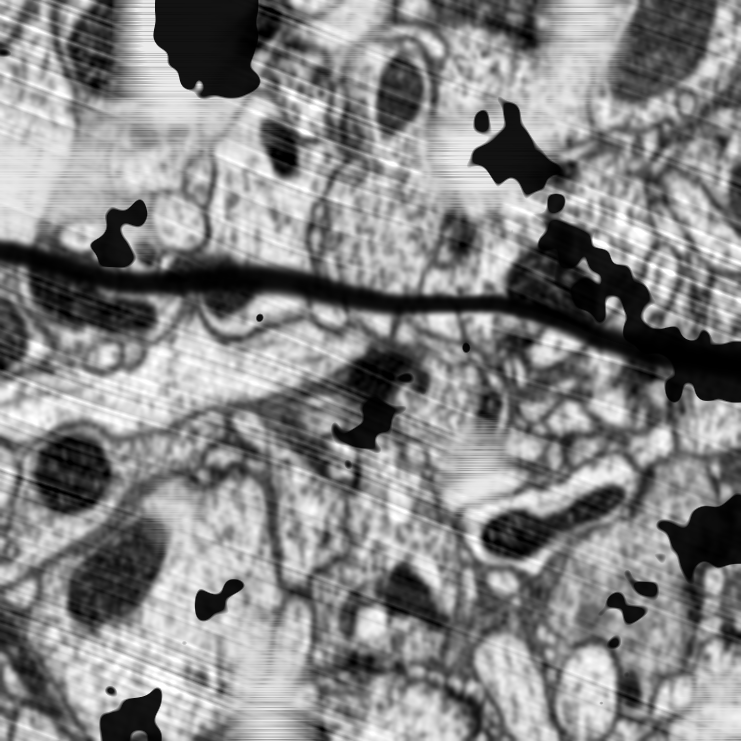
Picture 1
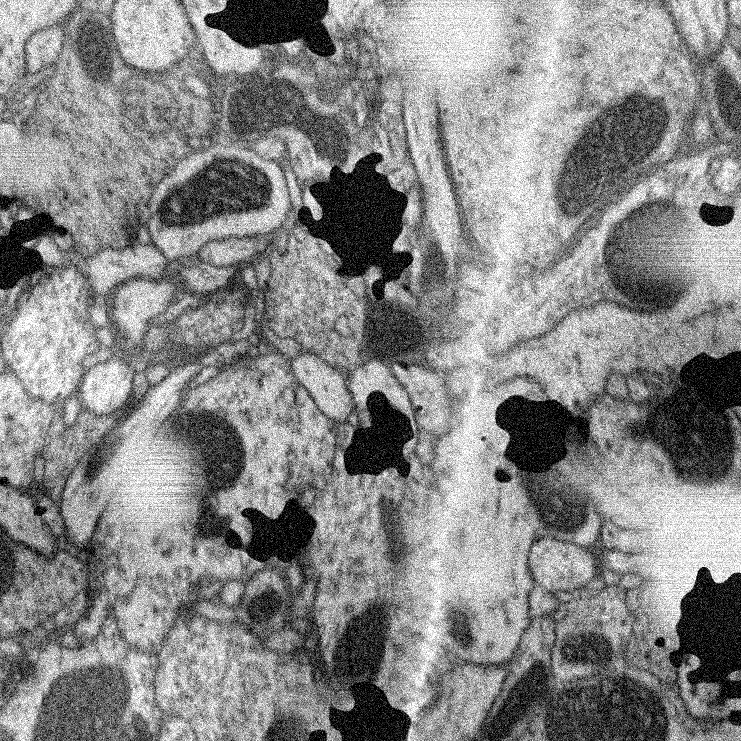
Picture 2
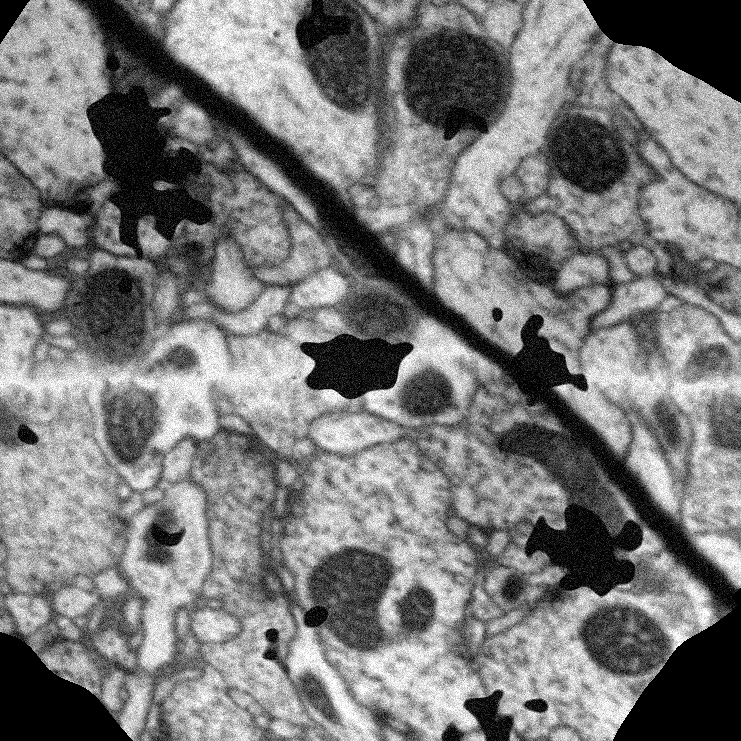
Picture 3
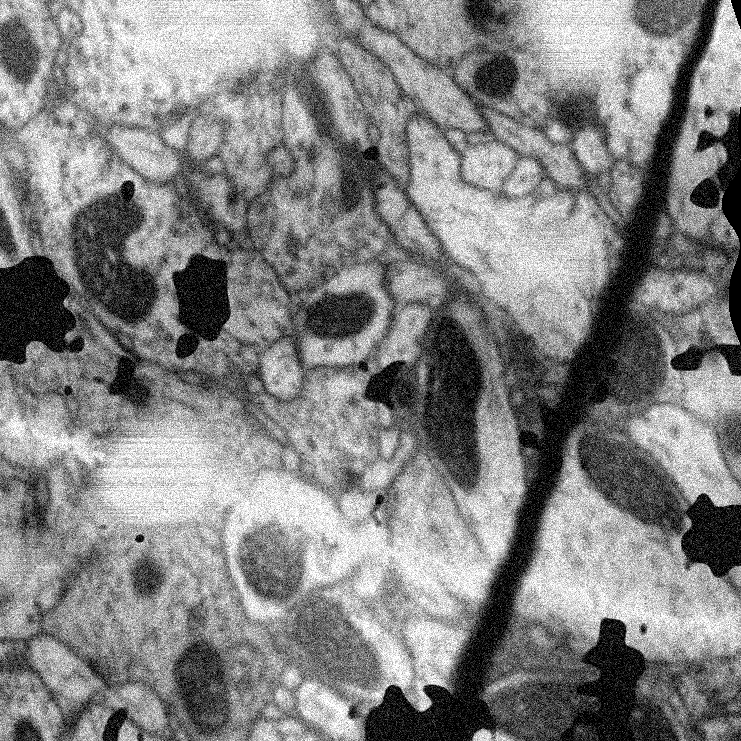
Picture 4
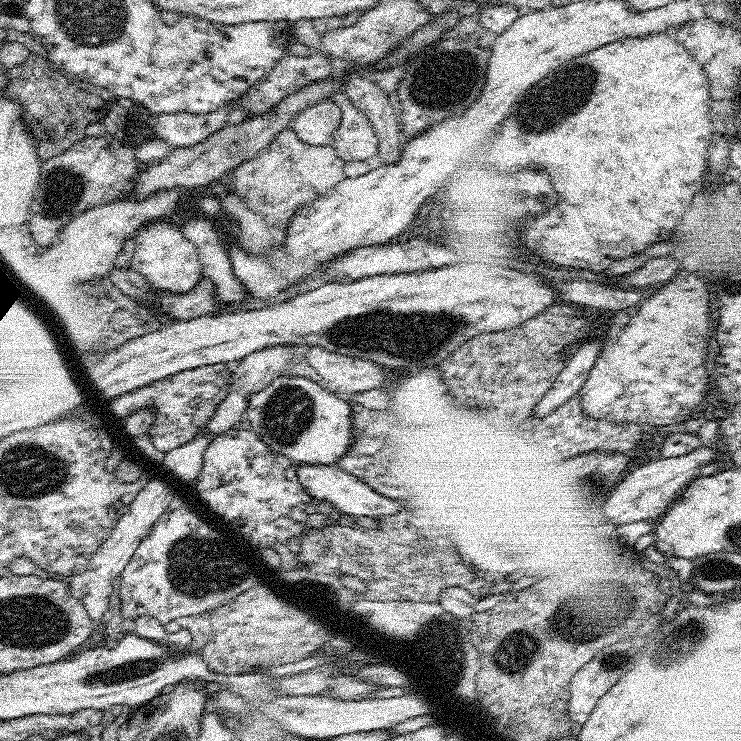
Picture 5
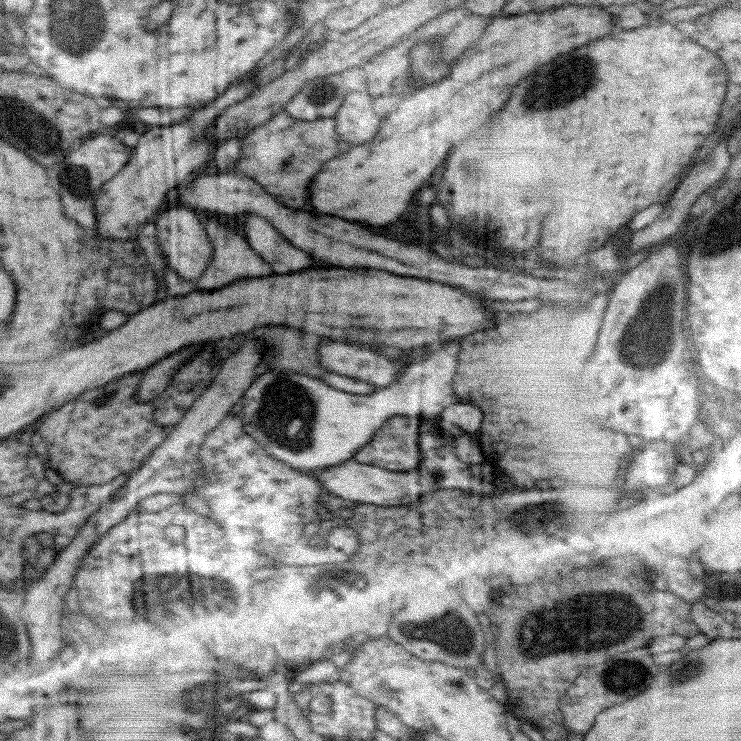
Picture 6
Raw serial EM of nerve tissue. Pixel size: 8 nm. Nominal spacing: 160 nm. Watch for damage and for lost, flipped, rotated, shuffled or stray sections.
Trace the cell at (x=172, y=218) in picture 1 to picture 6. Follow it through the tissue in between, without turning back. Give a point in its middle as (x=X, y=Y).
(x=182, y=235)

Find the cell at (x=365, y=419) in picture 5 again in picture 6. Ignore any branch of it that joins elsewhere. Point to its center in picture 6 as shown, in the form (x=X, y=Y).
(x=394, y=450)

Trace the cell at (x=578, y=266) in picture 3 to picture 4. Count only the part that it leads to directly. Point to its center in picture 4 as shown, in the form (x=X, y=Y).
(x=548, y=210)

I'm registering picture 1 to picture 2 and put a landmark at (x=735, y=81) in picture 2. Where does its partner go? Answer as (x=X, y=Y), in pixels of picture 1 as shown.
(x=2, y=634)

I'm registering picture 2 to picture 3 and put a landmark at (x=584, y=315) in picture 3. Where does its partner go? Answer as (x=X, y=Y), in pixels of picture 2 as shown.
(x=564, y=528)

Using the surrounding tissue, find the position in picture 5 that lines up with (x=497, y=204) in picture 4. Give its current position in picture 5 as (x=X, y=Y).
(x=221, y=256)

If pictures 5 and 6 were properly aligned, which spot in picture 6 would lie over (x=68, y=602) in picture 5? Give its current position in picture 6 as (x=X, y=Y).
(x=22, y=623)

